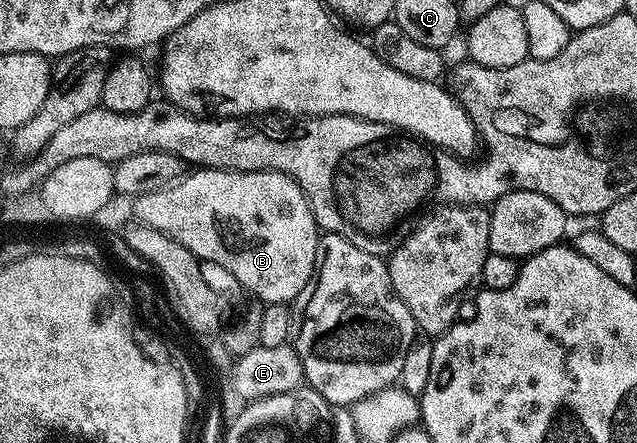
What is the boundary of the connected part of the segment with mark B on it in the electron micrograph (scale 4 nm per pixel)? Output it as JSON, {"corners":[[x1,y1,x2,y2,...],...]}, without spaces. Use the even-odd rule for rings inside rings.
{"corners":[[197,168,186,173,185,177,180,182,176,182,171,188,167,188,163,192,136,195,132,202,134,214,132,217,136,221,171,236,171,240,183,244,183,248,187,248,202,263,214,262,219,269,226,270,243,289,250,290,254,299,266,304,271,302,289,304,296,300,299,292,303,292,305,285,313,280,313,270,317,267,319,227,309,207,309,201,305,199,305,193,299,188,299,184,295,184,295,180,291,180,286,174,280,174,274,170,206,170]]}

